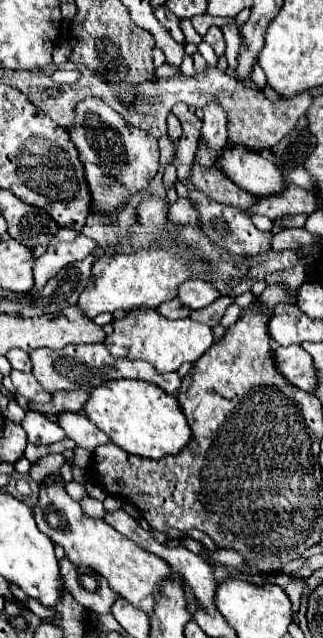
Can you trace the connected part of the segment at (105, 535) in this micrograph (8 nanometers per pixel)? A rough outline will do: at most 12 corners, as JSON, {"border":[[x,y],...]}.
{"border":[[60,476],[40,488],[38,528],[120,598],[152,614],[168,562],[84,514]]}

